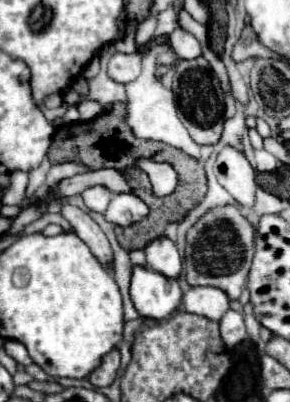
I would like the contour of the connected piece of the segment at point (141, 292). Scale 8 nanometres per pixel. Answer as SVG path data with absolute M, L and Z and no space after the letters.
M135 267L131 279L131 301L143 319L171 319L181 307L183 295L175 279L165 279L147 267Z

